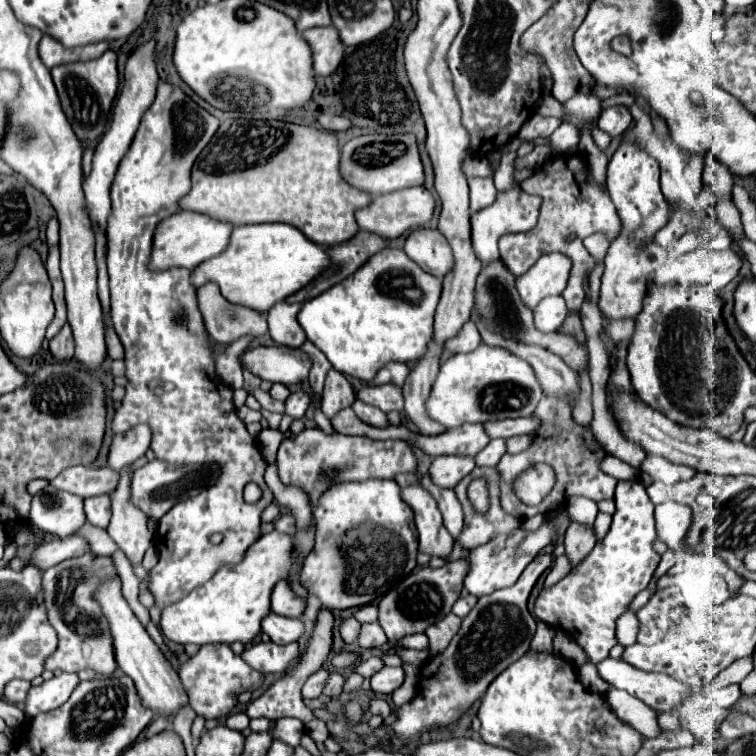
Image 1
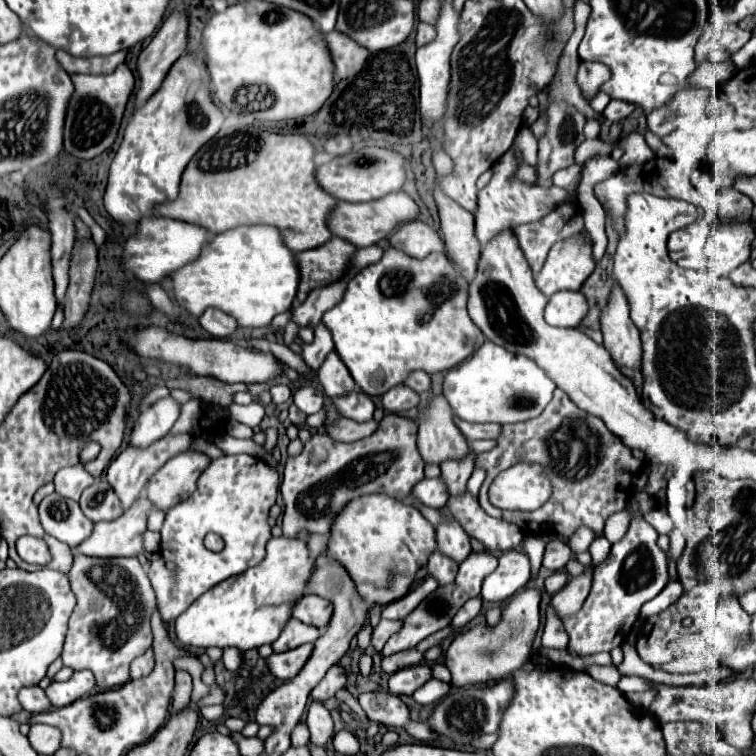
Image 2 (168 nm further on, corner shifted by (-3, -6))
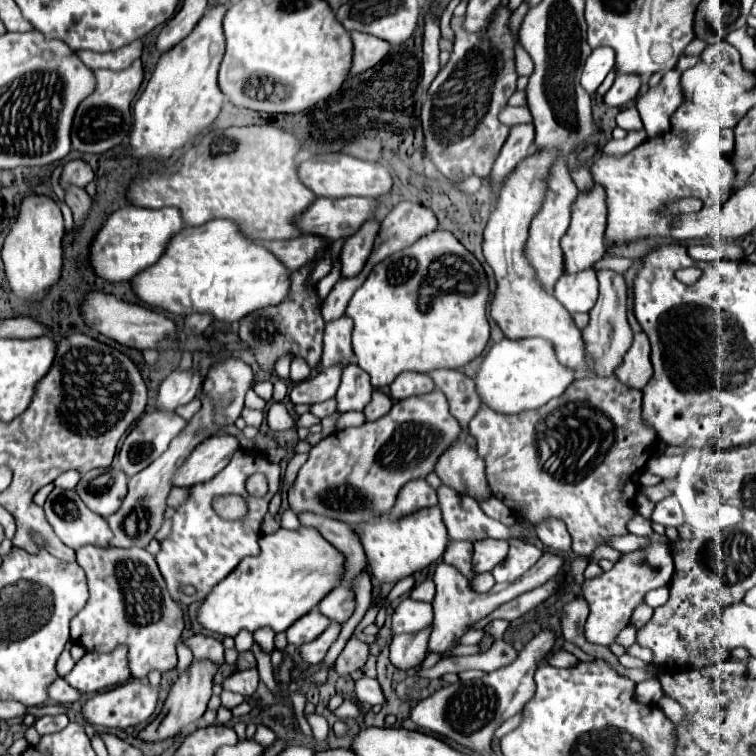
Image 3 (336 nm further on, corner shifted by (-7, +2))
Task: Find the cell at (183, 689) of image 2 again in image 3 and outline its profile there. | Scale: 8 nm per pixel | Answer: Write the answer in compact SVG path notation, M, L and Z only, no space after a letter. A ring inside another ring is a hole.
M177 646L177 656L179 656L177 672L183 674L183 672L193 664L193 654L191 654L191 650L187 650L185 646Z

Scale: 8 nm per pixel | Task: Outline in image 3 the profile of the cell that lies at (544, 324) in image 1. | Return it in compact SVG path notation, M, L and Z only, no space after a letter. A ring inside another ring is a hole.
M583 270L583 274L563 274L557 280L553 294L567 312L589 312L597 300L595 270Z

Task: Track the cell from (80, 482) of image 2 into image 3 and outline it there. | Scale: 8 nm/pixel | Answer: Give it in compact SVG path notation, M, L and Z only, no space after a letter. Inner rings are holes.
M69 470L69 472L63 472L63 474L55 480L55 486L61 486L61 488L75 488L79 480L81 480L81 474L79 474L77 470Z

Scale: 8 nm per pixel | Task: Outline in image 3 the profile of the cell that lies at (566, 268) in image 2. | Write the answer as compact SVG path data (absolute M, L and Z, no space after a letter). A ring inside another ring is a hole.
M593 186L587 194L579 194L571 212L571 224L565 236L561 238L561 250L563 250L563 272L575 274L593 268L595 262L605 258L605 222L607 222L607 206L603 202L603 190L599 186Z

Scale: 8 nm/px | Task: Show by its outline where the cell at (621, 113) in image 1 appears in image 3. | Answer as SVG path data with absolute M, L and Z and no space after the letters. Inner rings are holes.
M615 78L611 90L605 94L603 102L609 108L619 108L625 106L627 102L635 100L641 88L641 78Z

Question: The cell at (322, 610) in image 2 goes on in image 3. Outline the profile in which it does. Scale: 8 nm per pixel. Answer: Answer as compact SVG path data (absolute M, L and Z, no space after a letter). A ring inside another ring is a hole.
M339 584L317 604L317 610L329 620L343 624L355 610L355 596L351 590L347 590L347 586Z

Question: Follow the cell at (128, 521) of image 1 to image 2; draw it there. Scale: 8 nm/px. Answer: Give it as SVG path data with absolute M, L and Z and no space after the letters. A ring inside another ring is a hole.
M167 434L165 438L159 438L159 442L153 442L147 448L135 448L135 446L127 446L107 468L107 480L113 486L113 490L117 492L123 508L129 508L131 502L135 502L139 498L139 494L143 492L143 488L147 486L147 482L151 480L151 474L155 474L155 470L159 470L159 466L163 466L169 458L189 450L193 446L193 436L191 434Z

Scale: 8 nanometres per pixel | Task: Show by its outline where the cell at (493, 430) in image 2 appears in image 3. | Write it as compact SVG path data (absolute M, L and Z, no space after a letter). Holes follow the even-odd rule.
M445 368L433 370L433 372L429 372L429 376L433 378L435 386L447 396L451 414L457 418L461 428L467 430L471 418L481 408L481 402L477 400L475 384L471 382L471 378L463 376L457 370L445 370Z

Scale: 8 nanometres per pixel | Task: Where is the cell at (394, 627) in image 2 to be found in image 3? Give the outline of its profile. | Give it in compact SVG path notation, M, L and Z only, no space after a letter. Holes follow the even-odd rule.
M401 600L401 604L395 608L391 616L391 632L403 634L403 632L419 632L425 626L429 626L433 620L433 608L427 602L415 602L415 600Z

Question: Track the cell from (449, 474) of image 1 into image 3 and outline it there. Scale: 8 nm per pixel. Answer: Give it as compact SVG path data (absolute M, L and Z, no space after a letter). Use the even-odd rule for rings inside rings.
M425 478L411 480L401 488L397 502L391 510L391 516L399 518L399 514L409 514L429 506L437 506L437 492L431 488L431 484Z

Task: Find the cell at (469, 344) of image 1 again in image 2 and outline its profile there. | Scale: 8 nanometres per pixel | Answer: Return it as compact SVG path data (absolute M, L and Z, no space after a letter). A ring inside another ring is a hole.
M387 248L383 252L383 258L377 262L377 264L371 264L367 268L363 268L347 286L347 292L343 296L343 300L333 306L331 310L327 310L323 314L323 324L331 330L333 334L333 342L335 342L335 350L337 354L341 356L341 360L345 362L345 366L349 368L353 380L357 382L357 386L369 394L369 396L383 396L387 390L391 390L393 386L397 384L403 384L407 374L415 372L415 370L423 370L427 374L437 374L437 372L445 372L445 370L451 370L455 368L459 362L467 360L483 342L485 342L485 336L483 332L475 326L475 322L471 322L469 314L467 314L467 298L469 298L469 282L463 282L463 278L459 278L459 272L455 270L455 266L451 266L451 262L447 262L447 254L429 254L427 258L411 258L407 254L403 254L401 250L395 250L395 248Z

